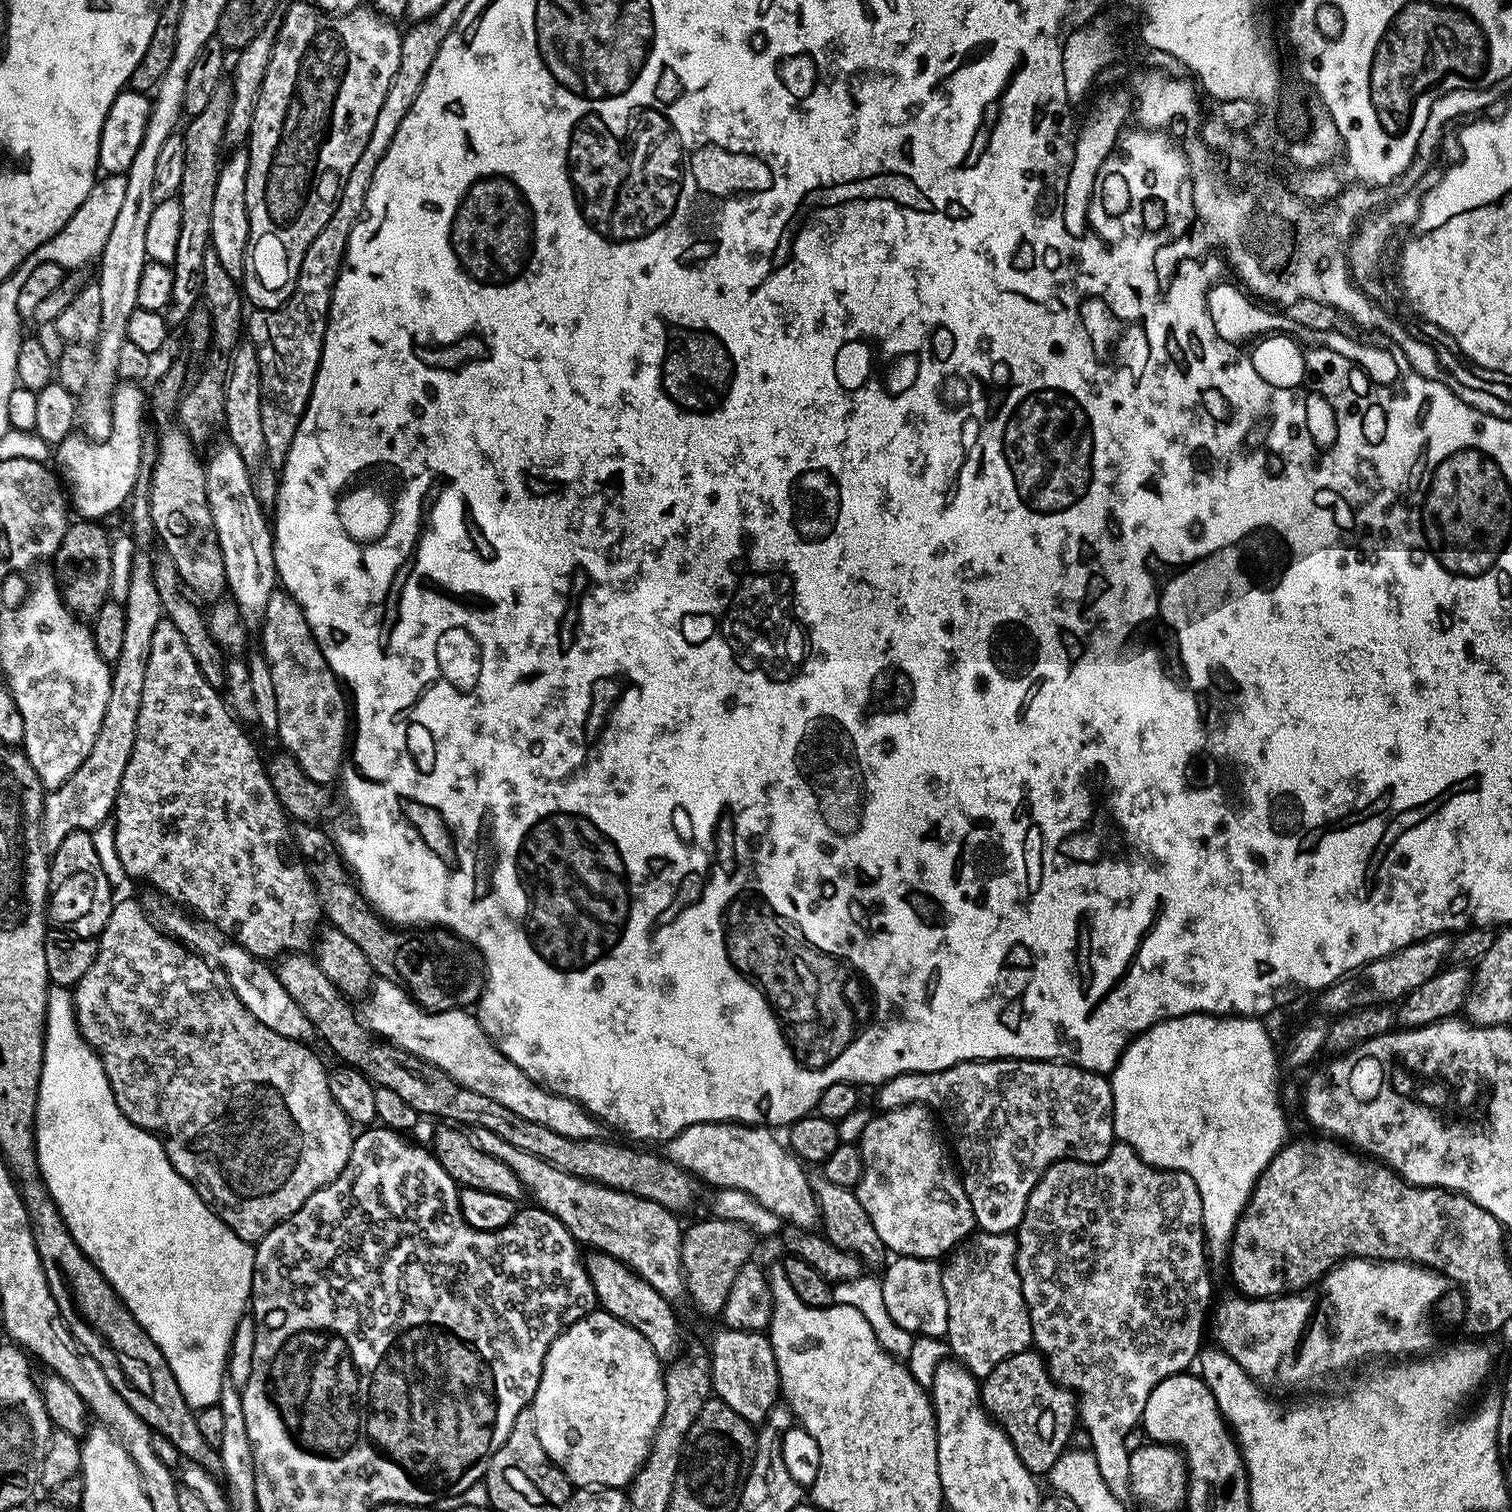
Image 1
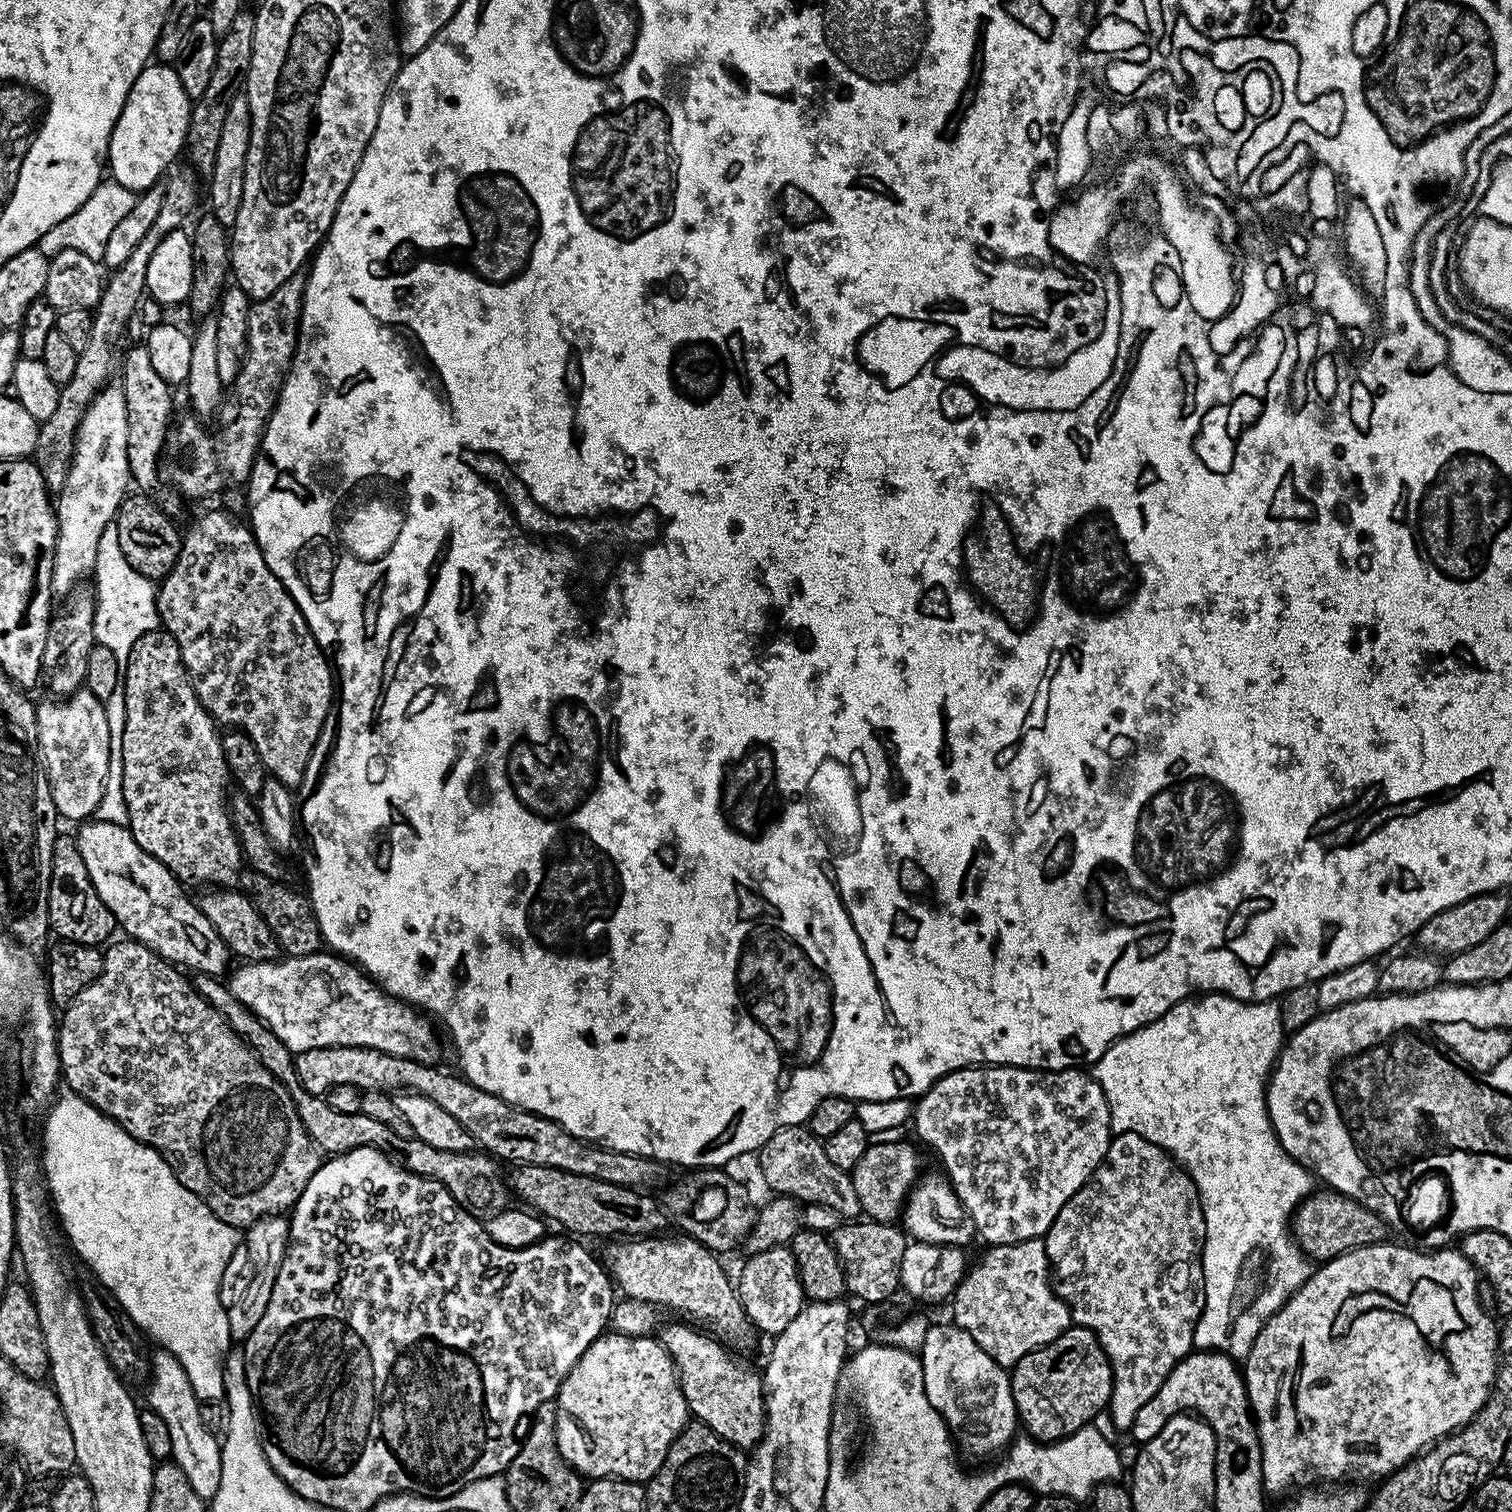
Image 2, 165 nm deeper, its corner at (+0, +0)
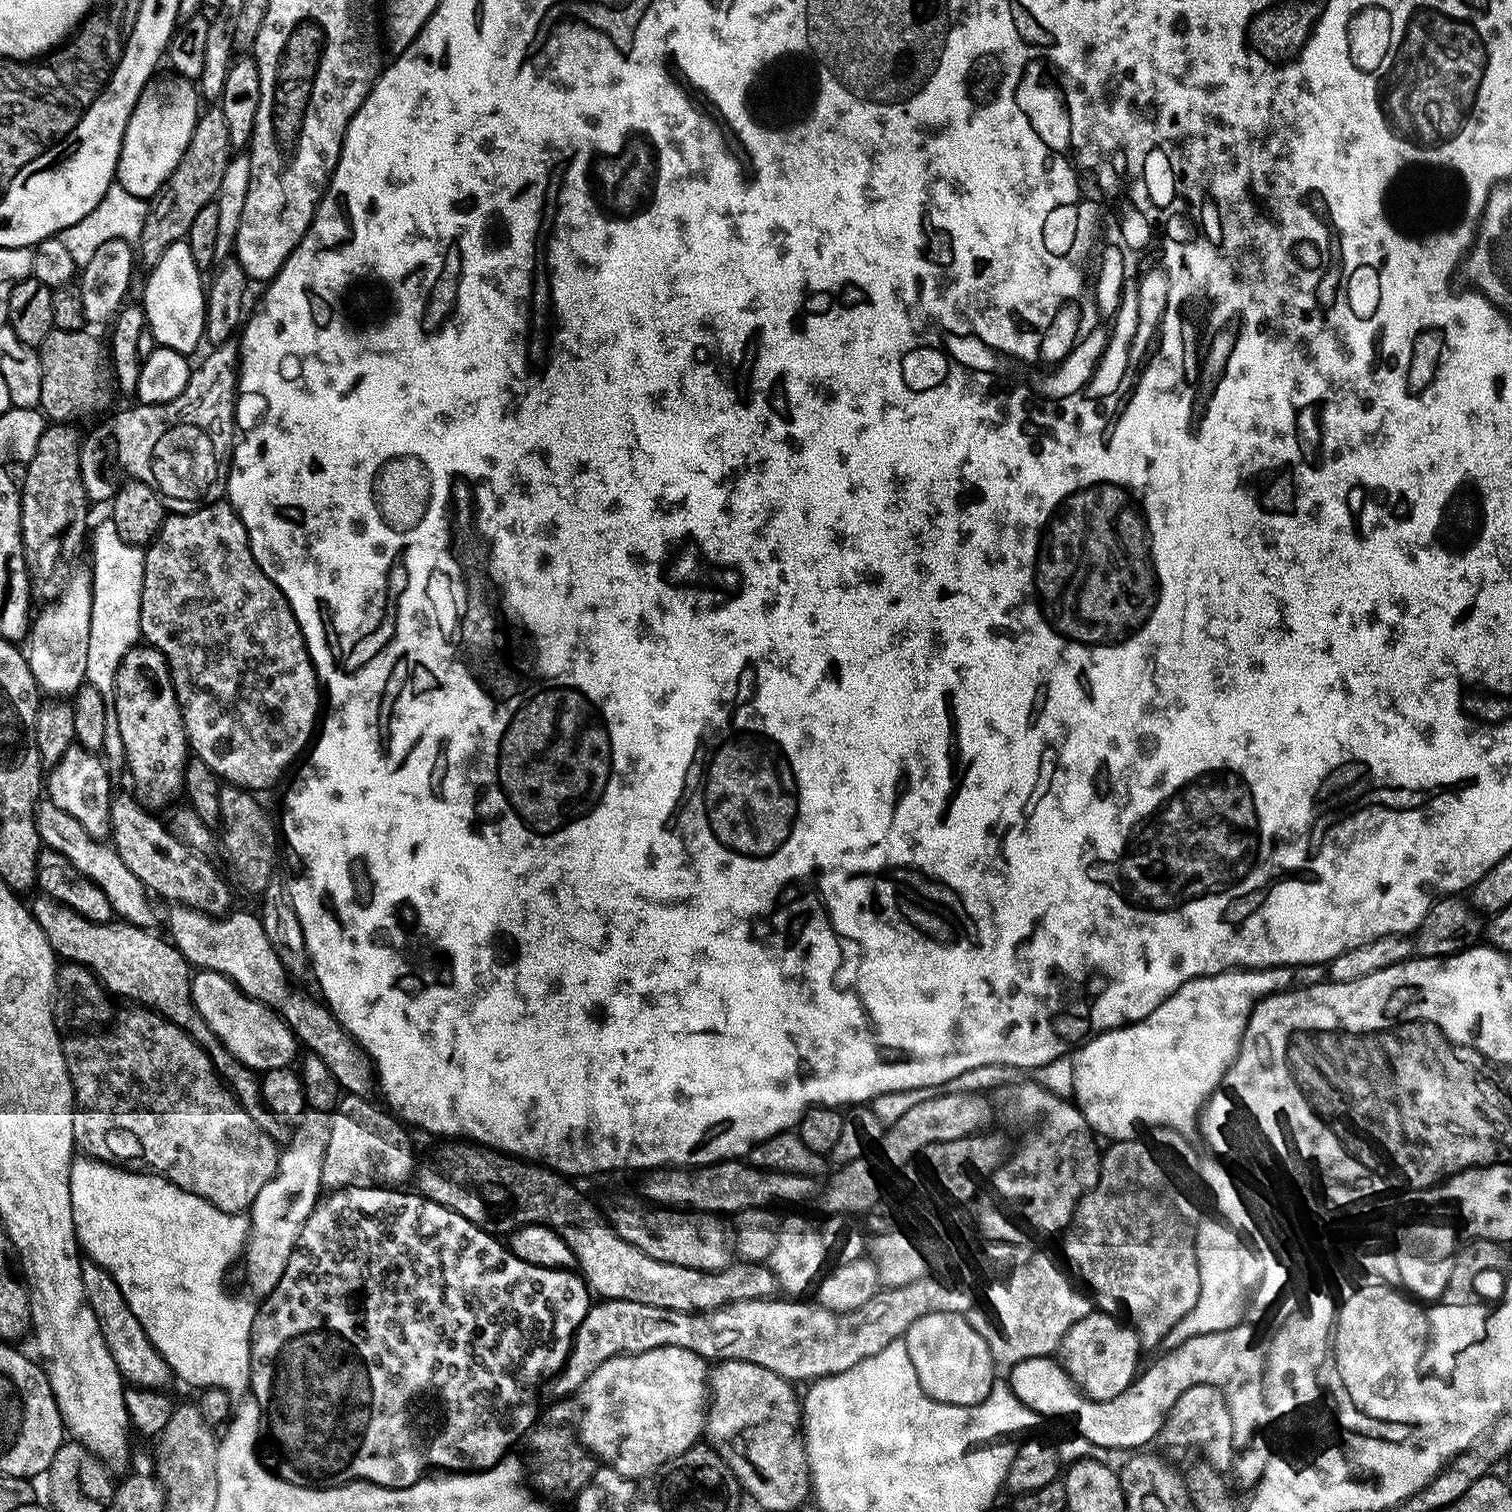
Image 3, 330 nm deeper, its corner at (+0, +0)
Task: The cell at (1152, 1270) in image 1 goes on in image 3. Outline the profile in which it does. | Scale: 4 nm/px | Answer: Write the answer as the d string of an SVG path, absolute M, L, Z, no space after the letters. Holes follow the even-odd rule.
M1154 1128L1133 1136L1130 1144L1118 1140L1114 1146L1105 1147L1100 1157L1098 1182L1078 1202L1072 1220L1062 1233L1067 1267L1076 1268L1075 1275L1084 1279L1083 1287L1090 1293L1095 1307L1131 1324L1144 1350L1159 1349L1166 1334L1198 1302L1196 1235L1202 1219L1199 1196L1202 1185L1194 1171L1198 1155L1188 1140L1185 1133L1175 1132L1173 1128ZM1128 1147L1132 1147L1132 1156L1120 1156Z

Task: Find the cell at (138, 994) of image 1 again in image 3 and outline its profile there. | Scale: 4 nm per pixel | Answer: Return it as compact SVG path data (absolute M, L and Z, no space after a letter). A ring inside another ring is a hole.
M155 1010L136 1011L140 1012L126 1013L120 1021L117 1019L107 1030L92 1030L87 1034L72 1034L63 1041L66 1066L72 1079L72 1094L74 1097L72 1121L74 1122L75 1147L79 1151L81 1148L84 1151L81 1153L85 1157L103 1160L106 1164L121 1164L132 1170L145 1168L153 1173L163 1174L168 1177L168 1181L171 1184L176 1184L182 1190L202 1197L203 1200L210 1202L215 1208L223 1212L247 1213L259 1190L275 1174L276 1167L279 1164L281 1149L279 1147L276 1148L270 1133L263 1132L260 1129L259 1123L261 1121L257 1117L251 1116L237 1102L236 1097L232 1095L231 1087L225 1084L218 1073L216 1073L216 1067L213 1066L212 1059L208 1057L208 1052L185 1028L179 1028L168 1017L161 1016Z

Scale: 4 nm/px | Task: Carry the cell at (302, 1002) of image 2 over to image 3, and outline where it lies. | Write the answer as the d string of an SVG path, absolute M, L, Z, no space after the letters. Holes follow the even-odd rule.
M205 970L197 971L192 978L192 997L204 1021L214 1030L220 1041L228 1047L229 1052L248 1068L263 1074L275 1068L289 1067L293 1063L291 1060L295 1058L296 1046L298 1047L296 1033L282 1021L276 1012L267 1005L252 1000L221 973Z

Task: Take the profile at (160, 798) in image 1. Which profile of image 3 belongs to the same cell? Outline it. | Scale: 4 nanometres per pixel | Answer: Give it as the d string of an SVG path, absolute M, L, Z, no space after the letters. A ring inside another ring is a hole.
M137 646L131 648L127 654L122 658L120 665L116 670L116 685L114 686L114 702L111 707L114 709L114 732L120 735L120 740L124 743L124 756L128 759L128 772L132 775L132 780L136 783L136 789L134 789L135 795L138 797L141 805L149 810L160 810L163 804L165 806L173 803L172 796L181 795L184 788L184 773L185 768L190 759L190 749L188 746L188 739L186 738L186 730L184 729L184 723L182 722L182 714L180 713L180 707L178 706L178 698L174 694L174 686L172 685L172 679L168 673L168 664L164 661L164 655L161 654L156 648L151 646Z

